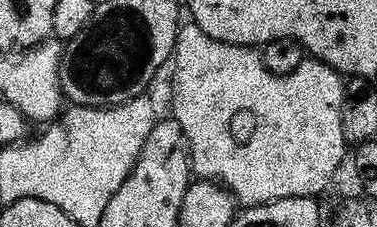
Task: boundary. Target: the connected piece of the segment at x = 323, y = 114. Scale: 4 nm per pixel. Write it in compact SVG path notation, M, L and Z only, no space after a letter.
M193 21L187 22L187 27L186 24L179 26L178 40L174 46L172 60L172 68L174 67L174 111L172 111L172 118L178 122L184 137L190 144L193 174L198 179L221 183L243 208L259 207L261 203L274 203L277 199L295 199L296 197L312 199L321 196L321 191L333 181L334 174L341 169L342 154L348 150L348 144L344 137L344 125L342 124L342 110L346 104L346 83L343 76L336 68L313 57L307 58L307 63L306 60L299 62L298 66L289 73L273 75L269 71L271 68L268 66L267 60L263 56L262 60L258 54L259 52L253 47L237 47L231 43L221 43L208 37L208 33L204 33L204 29L197 27Z

